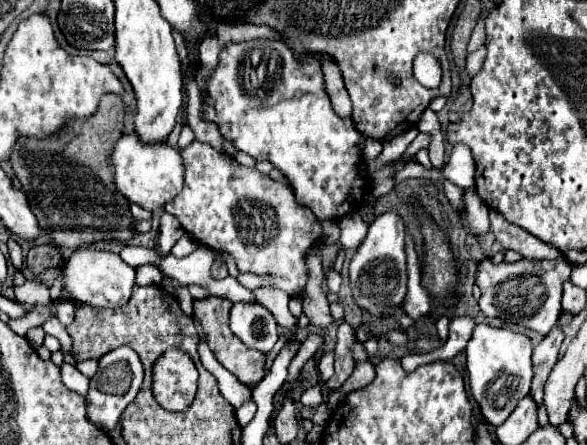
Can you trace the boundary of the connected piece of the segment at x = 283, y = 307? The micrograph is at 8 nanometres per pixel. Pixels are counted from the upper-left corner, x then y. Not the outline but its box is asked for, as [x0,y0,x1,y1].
[254,288,296,332]

